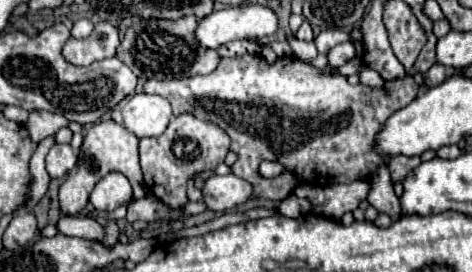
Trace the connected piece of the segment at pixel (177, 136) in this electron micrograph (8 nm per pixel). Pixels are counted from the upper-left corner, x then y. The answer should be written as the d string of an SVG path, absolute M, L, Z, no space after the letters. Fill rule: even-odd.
M180 115L172 117L168 129L160 137L146 137L139 140L139 160L144 175L144 185L150 191L150 179L152 179L152 193L168 203L170 207L182 207L186 197L186 183L194 173L214 169L218 163L224 161L230 147L230 139L222 129L216 125L210 125L206 121L198 121L194 115ZM176 143L182 143L180 151L176 151Z

